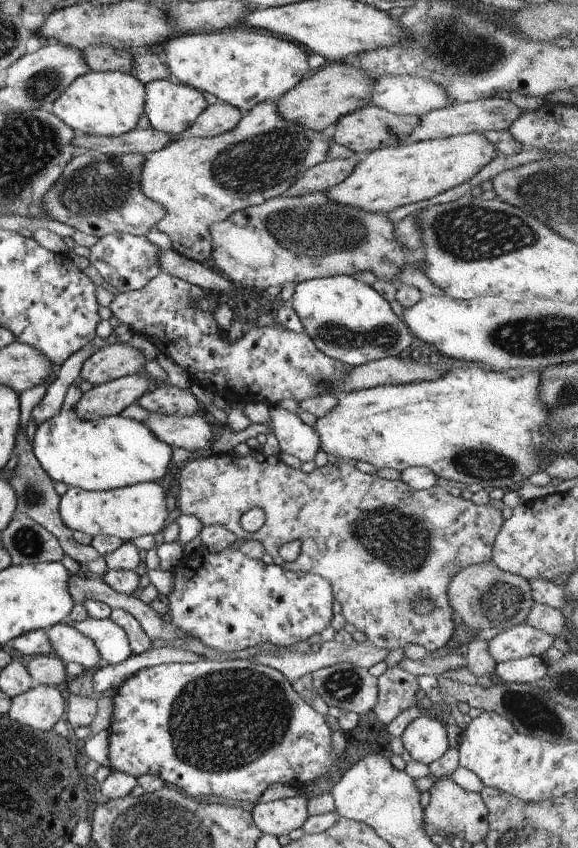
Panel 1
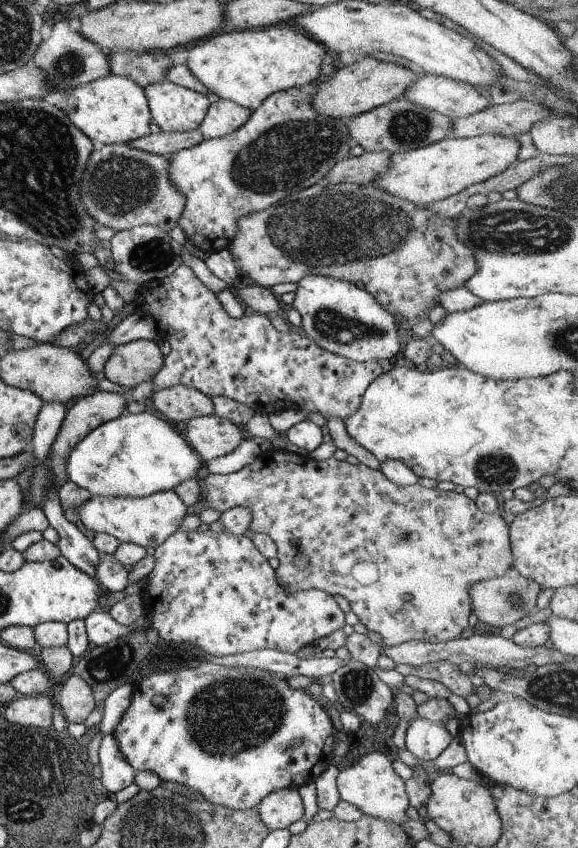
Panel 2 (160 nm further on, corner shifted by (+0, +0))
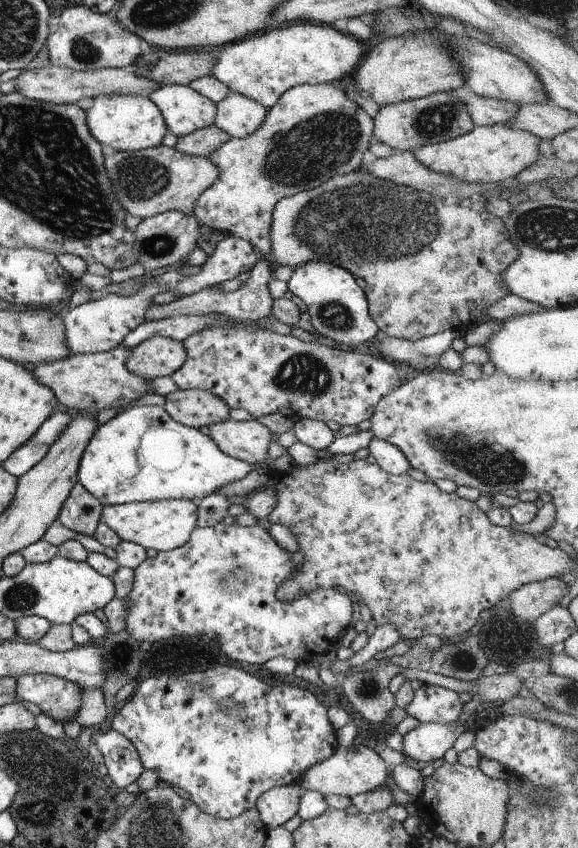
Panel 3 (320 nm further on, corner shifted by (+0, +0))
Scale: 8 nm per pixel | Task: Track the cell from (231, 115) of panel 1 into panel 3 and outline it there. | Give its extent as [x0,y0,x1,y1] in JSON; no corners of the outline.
[213,93,267,138]

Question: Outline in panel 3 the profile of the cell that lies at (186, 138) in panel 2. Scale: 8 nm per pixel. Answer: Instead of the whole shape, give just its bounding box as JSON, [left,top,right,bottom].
[173,125,230,157]

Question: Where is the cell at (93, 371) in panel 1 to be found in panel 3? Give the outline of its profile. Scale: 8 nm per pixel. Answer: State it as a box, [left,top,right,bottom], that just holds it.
[125,335,185,381]

